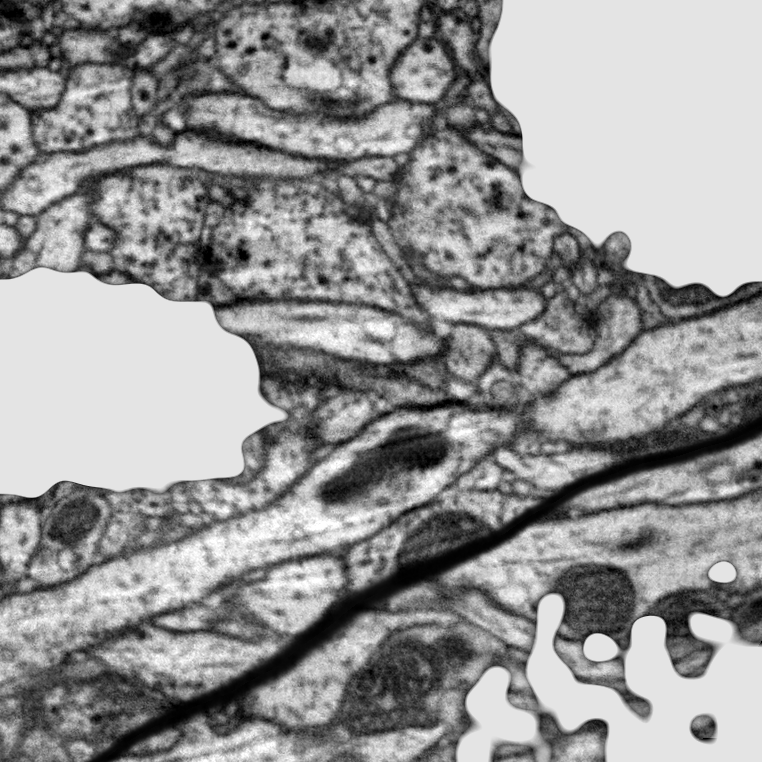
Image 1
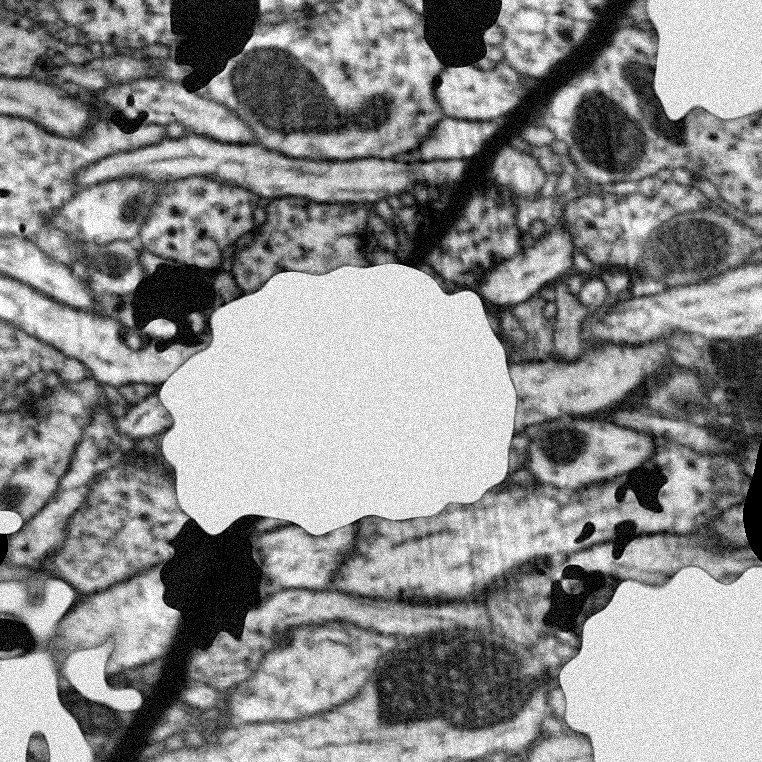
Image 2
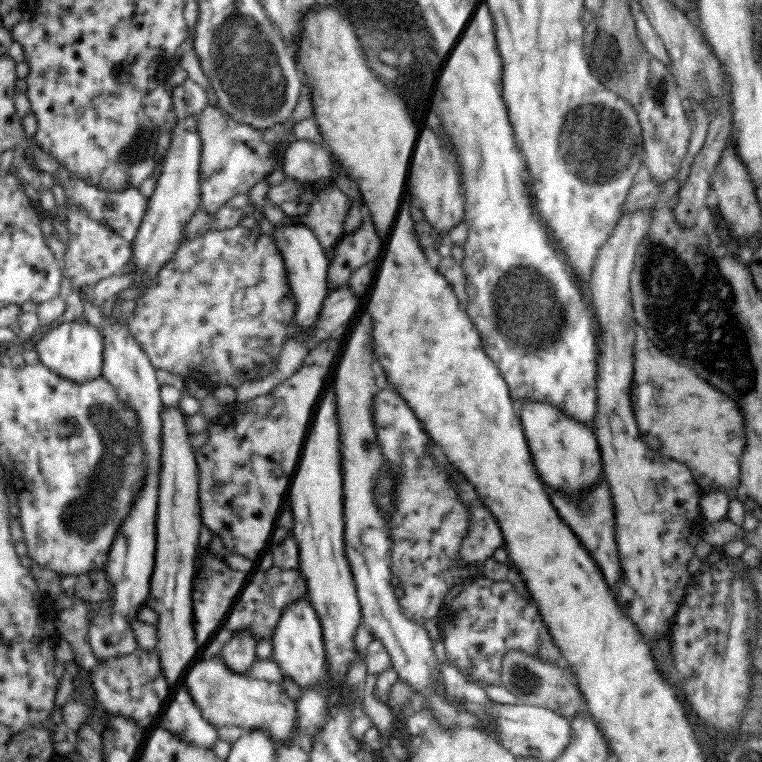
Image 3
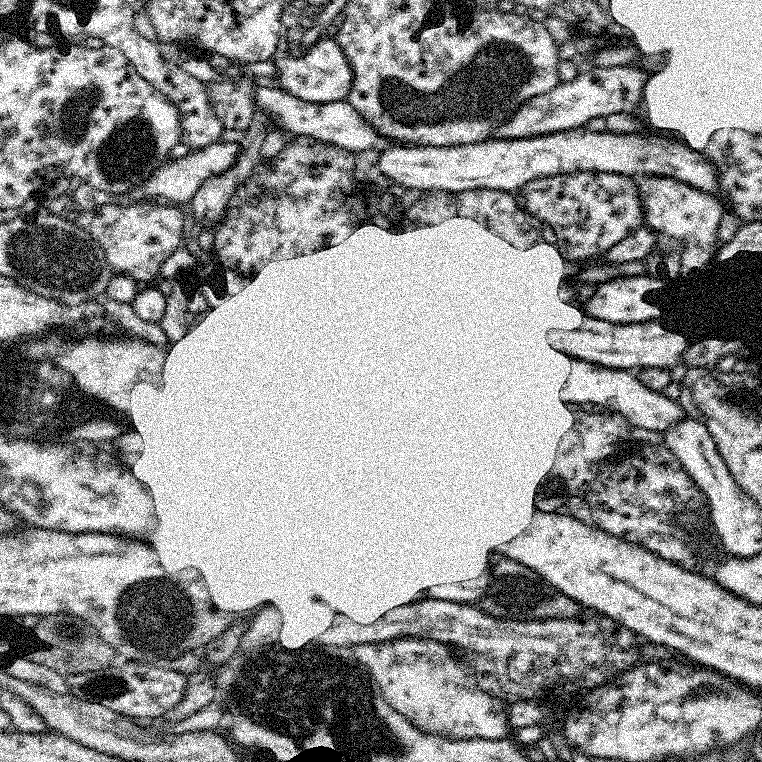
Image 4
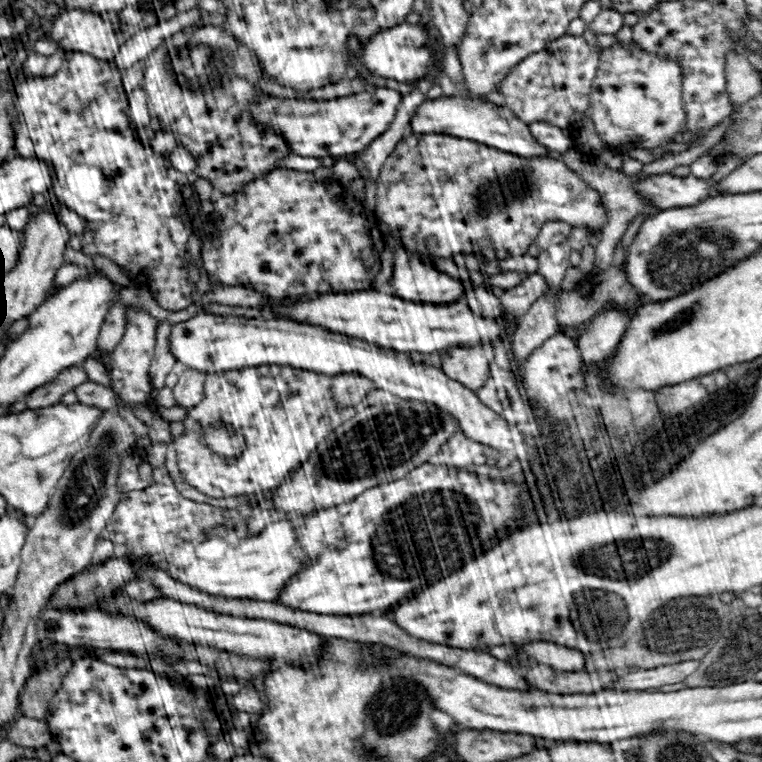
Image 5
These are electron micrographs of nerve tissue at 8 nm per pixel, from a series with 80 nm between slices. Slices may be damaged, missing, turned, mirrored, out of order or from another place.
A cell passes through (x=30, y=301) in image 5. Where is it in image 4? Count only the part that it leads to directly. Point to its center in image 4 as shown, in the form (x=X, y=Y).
(x=671, y=208)

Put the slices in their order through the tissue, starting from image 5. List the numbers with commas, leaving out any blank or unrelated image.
5, 1, 3, 4, 2

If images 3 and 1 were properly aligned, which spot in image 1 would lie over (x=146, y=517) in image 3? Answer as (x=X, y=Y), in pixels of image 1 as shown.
(x=264, y=134)

